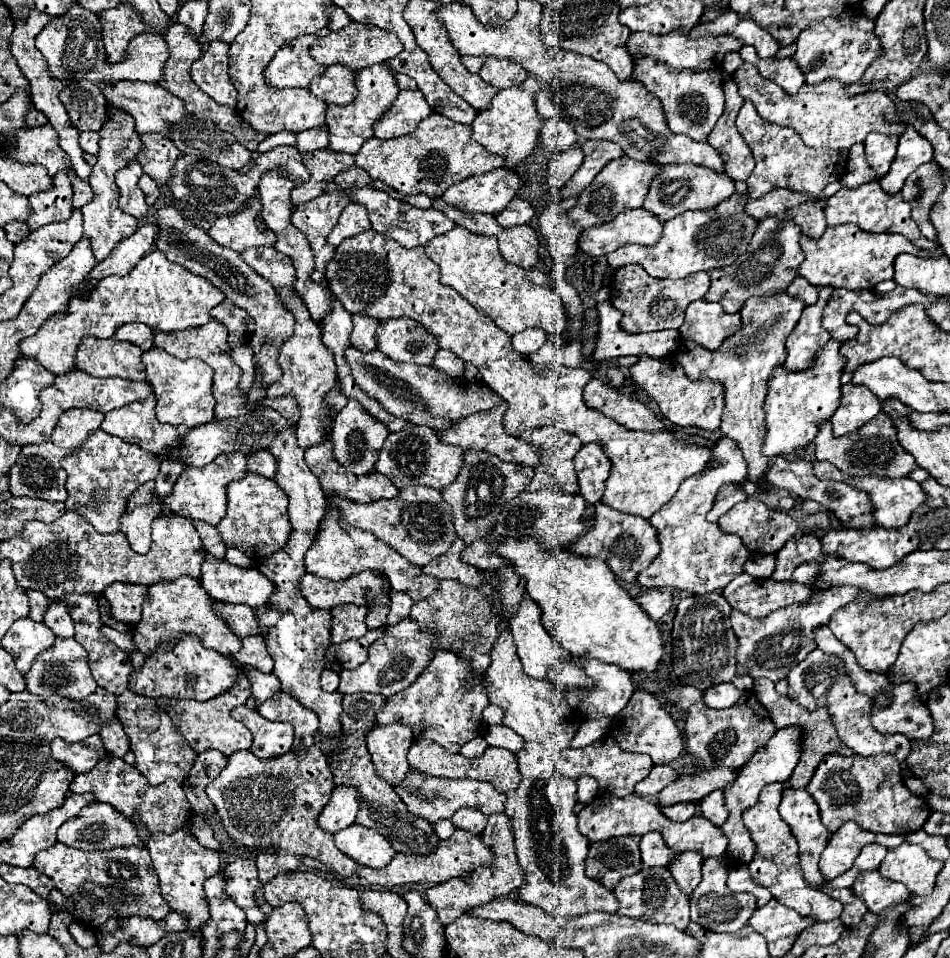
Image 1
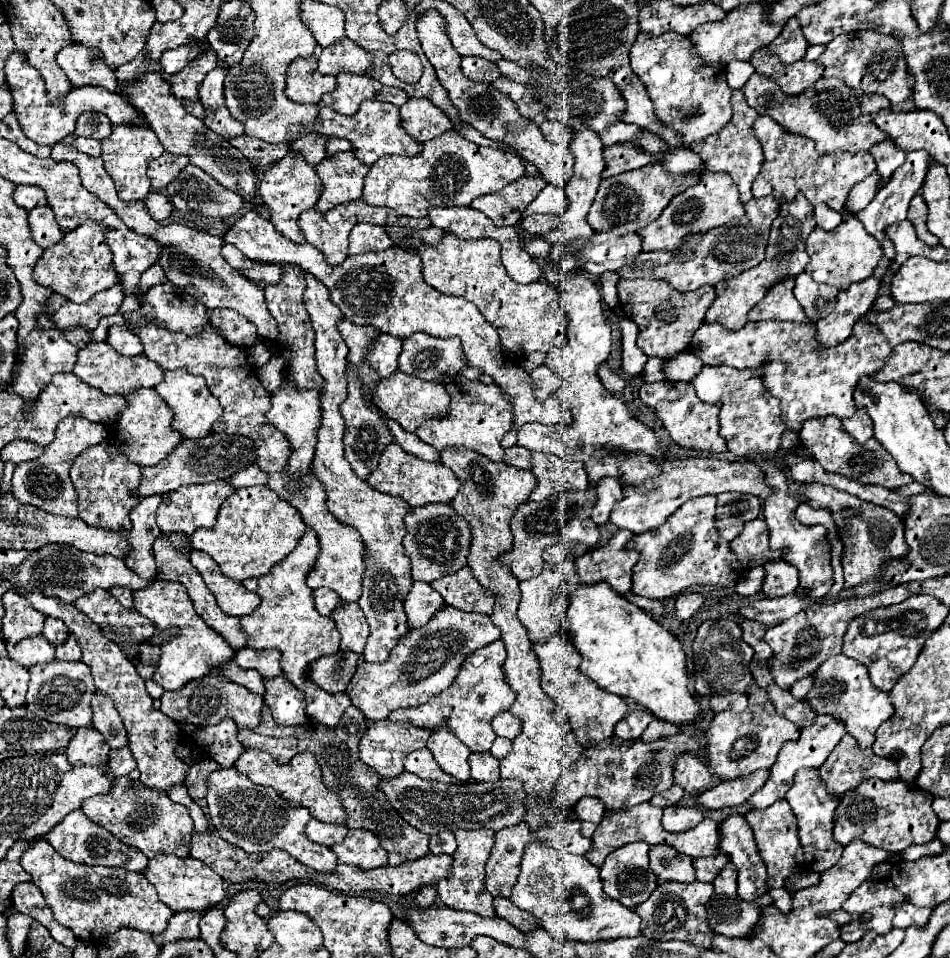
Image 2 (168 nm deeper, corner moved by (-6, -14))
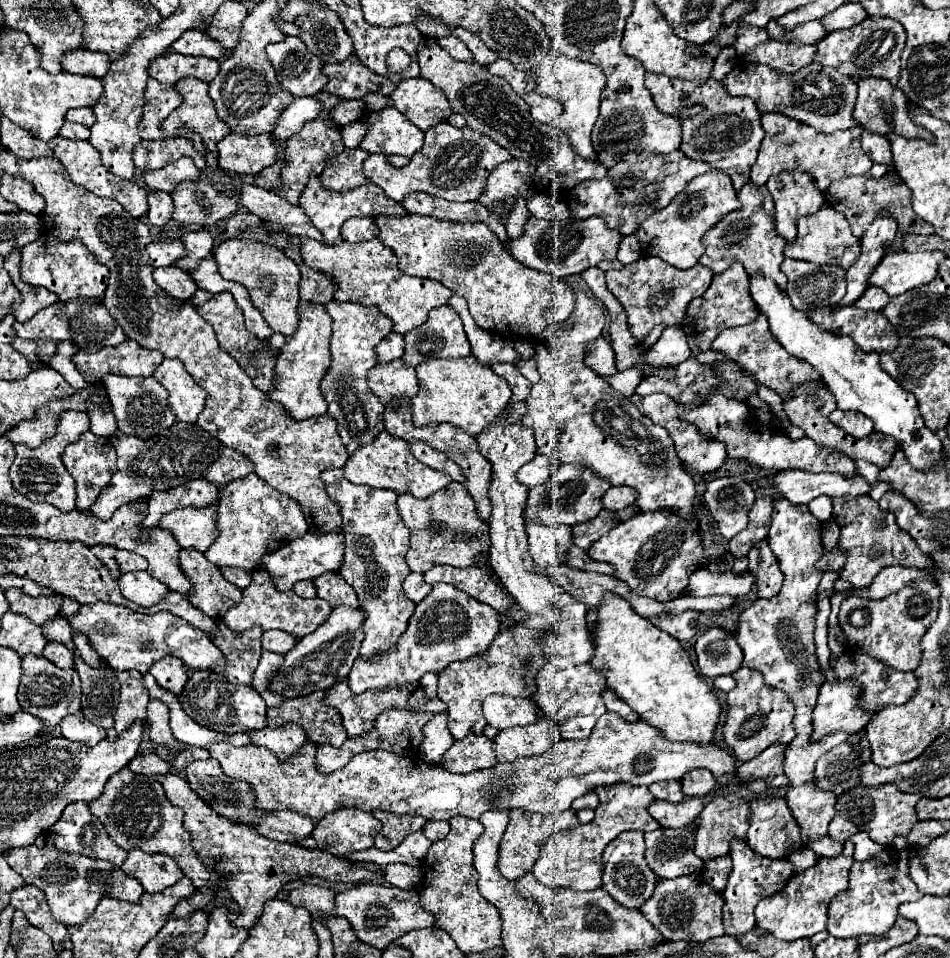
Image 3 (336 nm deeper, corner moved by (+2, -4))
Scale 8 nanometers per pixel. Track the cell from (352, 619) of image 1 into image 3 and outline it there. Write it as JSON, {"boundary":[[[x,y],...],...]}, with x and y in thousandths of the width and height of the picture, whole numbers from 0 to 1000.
{"boundary":[[[339,599],[331,603],[335,624],[343,626],[347,633],[371,633],[377,635],[377,624],[375,618],[356,601],[356,599]]]}

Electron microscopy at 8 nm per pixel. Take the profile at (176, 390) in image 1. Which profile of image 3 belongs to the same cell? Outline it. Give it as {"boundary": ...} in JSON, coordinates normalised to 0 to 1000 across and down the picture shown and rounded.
{"boundary":[[[175,374],[162,388],[162,395],[177,407],[179,428],[181,432],[192,438],[204,443],[208,432],[215,428],[217,409],[202,397],[189,376]]]}

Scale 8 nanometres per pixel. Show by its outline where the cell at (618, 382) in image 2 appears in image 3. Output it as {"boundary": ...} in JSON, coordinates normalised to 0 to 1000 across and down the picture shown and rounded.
{"boundary":[[[634,351],[625,359],[619,361],[619,370],[617,370],[615,378],[619,380],[619,384],[623,384],[634,395],[642,395],[644,390],[651,390],[646,365],[640,359],[640,355]]]}

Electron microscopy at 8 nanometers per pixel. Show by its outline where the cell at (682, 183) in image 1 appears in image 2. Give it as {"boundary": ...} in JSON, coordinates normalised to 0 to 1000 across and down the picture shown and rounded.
{"boundary":[[[739,180],[739,190],[735,190],[733,194],[724,196],[722,200],[714,203],[703,217],[699,219],[699,223],[684,232],[676,242],[676,263],[688,263],[688,261],[701,261],[701,263],[716,263],[720,257],[720,248],[726,244],[741,244],[749,238],[762,236],[764,232],[779,228],[783,223],[783,215],[779,211],[777,205],[777,194],[771,190],[771,186],[762,180]]]}

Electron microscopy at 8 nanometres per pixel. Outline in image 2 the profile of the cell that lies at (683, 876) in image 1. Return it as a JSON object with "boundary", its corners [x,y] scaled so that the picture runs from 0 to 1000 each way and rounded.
{"boundary":[[[754,887],[752,894],[739,894],[731,896],[731,908],[733,908],[733,919],[737,921],[752,921],[754,912],[768,900],[768,894],[760,887]]]}

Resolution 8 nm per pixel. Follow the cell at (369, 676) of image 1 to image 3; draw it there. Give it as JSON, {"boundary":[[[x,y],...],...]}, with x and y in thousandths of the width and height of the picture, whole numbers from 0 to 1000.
{"boundary":[[[459,610],[455,612],[455,618],[438,633],[429,647],[427,660],[421,664],[413,678],[396,683],[387,689],[375,687],[364,708],[366,716],[373,724],[381,724],[385,720],[425,718],[440,714],[442,708],[451,701],[461,704],[480,689],[491,689],[509,681],[524,660],[526,649],[520,635],[495,624],[474,610]]]}

